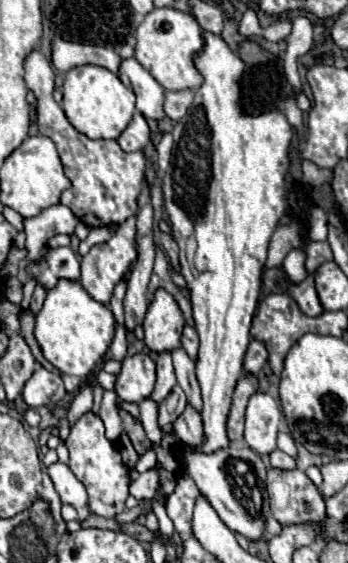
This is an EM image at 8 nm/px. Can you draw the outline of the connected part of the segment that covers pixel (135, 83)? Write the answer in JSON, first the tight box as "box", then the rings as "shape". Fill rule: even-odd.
{"box":[118,58,164,122],"shape":[[[128,58],[122,60],[118,78],[126,88],[136,94],[136,110],[140,110],[146,118],[160,122],[164,114],[164,88],[144,70],[138,60]]]}

